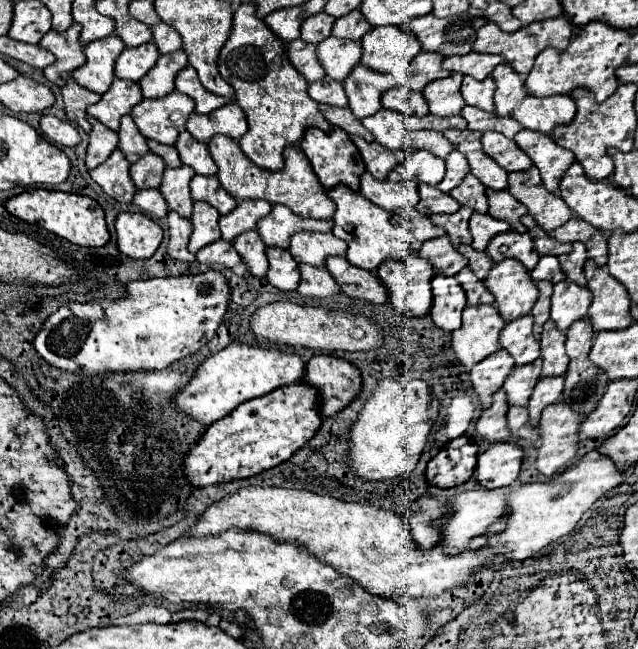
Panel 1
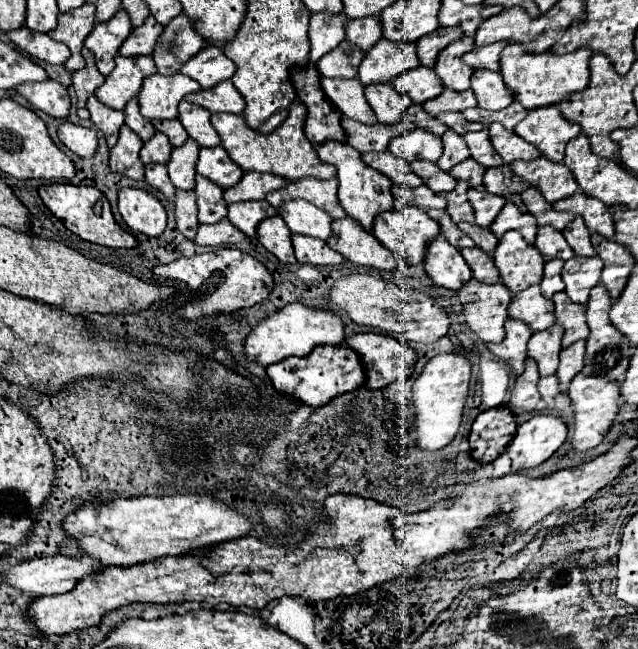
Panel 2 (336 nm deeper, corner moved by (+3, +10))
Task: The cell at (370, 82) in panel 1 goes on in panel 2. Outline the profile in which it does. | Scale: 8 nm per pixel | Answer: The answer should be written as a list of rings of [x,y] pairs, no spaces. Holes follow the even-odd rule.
[[[381,38],[363,58],[359,80],[363,86],[391,82],[395,76],[419,66],[415,44],[399,44]]]

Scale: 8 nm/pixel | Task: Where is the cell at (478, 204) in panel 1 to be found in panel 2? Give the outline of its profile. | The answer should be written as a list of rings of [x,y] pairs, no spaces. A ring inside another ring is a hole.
[[[467,158],[465,162],[461,162],[449,170],[449,174],[455,176],[455,180],[463,180],[471,188],[475,188],[483,182],[483,172],[485,172],[485,168],[479,162],[475,162],[473,158]]]

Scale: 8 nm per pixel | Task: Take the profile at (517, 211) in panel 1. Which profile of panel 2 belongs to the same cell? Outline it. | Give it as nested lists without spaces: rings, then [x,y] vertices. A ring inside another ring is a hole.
[[[503,164],[503,166],[499,166],[499,168],[489,168],[489,170],[485,172],[483,184],[485,184],[487,192],[497,194],[497,196],[503,196],[505,200],[509,200],[509,202],[513,202],[513,204],[517,204],[517,206],[523,206],[523,202],[521,202],[519,196],[521,196],[523,190],[529,188],[529,184],[523,182],[523,180],[519,180],[519,178],[509,170],[507,164]]]

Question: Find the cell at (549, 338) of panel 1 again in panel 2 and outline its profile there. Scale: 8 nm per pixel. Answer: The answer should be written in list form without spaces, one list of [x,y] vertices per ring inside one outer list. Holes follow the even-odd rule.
[[[557,292],[553,296],[557,324],[565,328],[561,346],[567,348],[577,340],[585,340],[589,336],[589,328],[585,324],[585,306],[579,306],[567,298],[565,292]]]

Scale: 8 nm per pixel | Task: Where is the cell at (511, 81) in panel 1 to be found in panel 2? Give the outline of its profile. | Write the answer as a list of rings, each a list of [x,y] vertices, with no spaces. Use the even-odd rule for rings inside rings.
[[[507,44],[505,50],[501,52],[499,64],[501,64],[503,82],[509,88],[509,92],[513,94],[513,98],[519,104],[523,104],[527,110],[535,110],[535,108],[553,106],[557,102],[565,100],[567,96],[585,90],[589,84],[589,58],[591,58],[591,52],[585,48],[577,50],[575,54],[555,56],[551,52],[527,54],[519,44]],[[519,60],[521,60],[521,64],[519,64]],[[575,60],[581,60],[579,68],[573,64]]]

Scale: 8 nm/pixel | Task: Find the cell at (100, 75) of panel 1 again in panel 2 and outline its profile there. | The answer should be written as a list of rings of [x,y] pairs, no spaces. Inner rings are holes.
[[[119,10],[111,20],[97,24],[93,32],[85,38],[85,46],[95,54],[97,68],[103,76],[107,76],[115,68],[115,56],[131,30],[133,26],[127,12]]]

